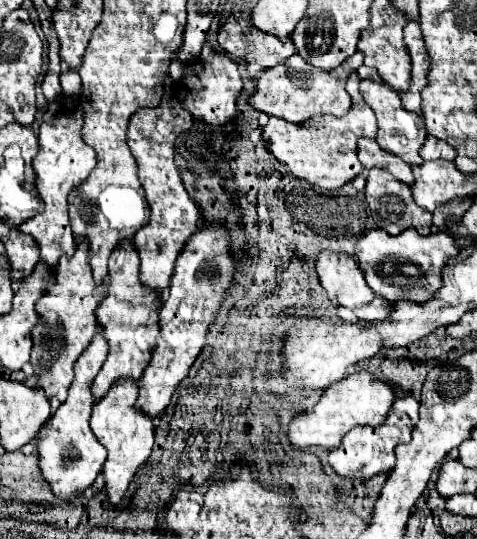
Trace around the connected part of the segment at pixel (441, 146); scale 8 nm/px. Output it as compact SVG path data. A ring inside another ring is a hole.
M428 135L422 149L420 149L420 157L422 159L448 159L448 161L452 161L456 157L456 151L448 143L442 143L436 137Z

